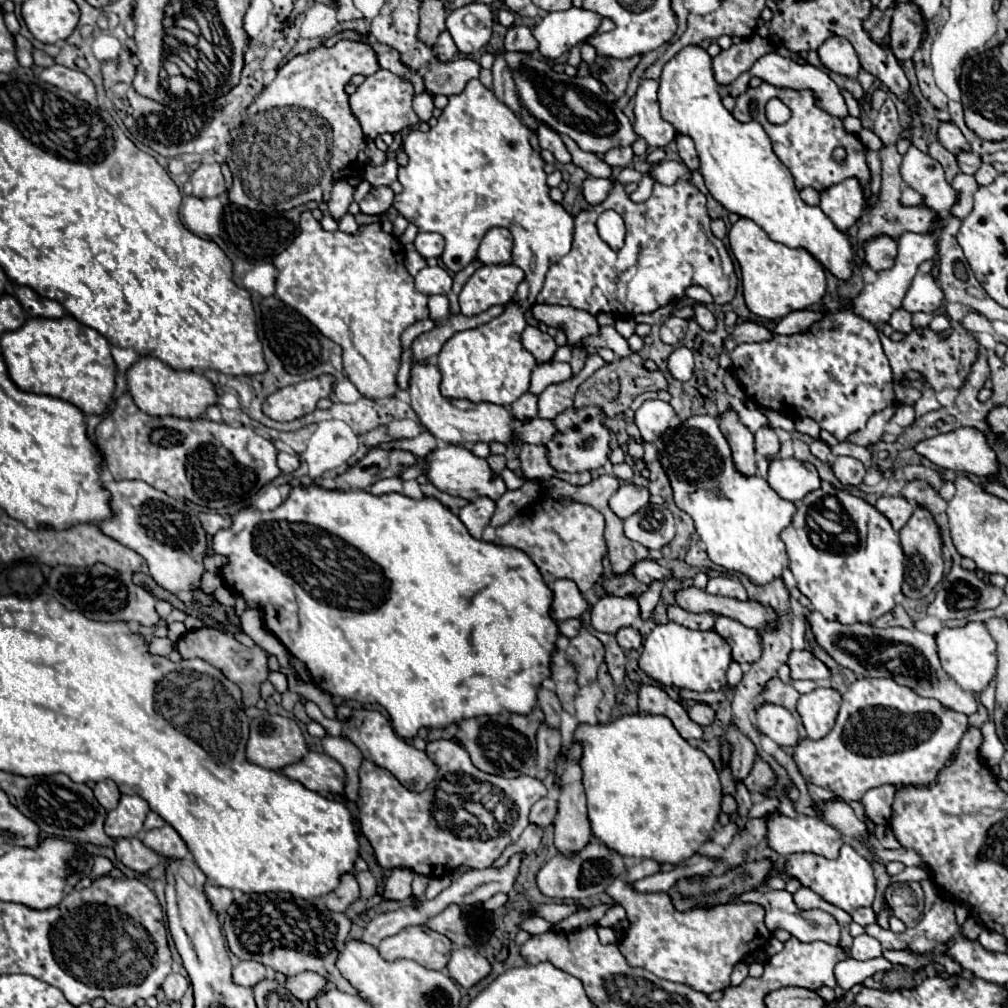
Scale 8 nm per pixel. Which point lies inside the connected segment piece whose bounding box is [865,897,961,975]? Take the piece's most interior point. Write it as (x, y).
(931, 936)

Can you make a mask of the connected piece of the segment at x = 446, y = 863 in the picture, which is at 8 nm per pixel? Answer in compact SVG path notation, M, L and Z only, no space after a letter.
M439 739L439 741L427 743L425 751L427 751L427 757L437 765L437 769L439 769L437 775L467 773L467 775L475 777L477 781L487 781L487 783L499 787L517 805L519 817L509 827L509 831L505 831L503 835L499 835L495 839L481 841L481 839L455 837L451 831L441 829L435 823L435 819L431 815L429 789L423 791L423 793L409 791L401 783L397 783L397 779L387 769L383 769L383 767L379 767L371 761L363 761L361 771L359 771L361 785L359 785L357 807L361 811L361 815L359 815L361 829L373 845L379 865L385 867L385 869L407 867L407 869L413 869L415 873L421 873L421 875L433 875L433 869L435 869L433 865L445 867L445 869L455 869L455 867L487 869L487 867L491 867L501 857L505 847L513 845L519 839L519 835L523 833L523 829L529 825L529 809L537 799L547 795L547 787L535 777L521 775L519 779L505 779L505 777L499 777L499 775L487 775L487 773L479 771L471 763L467 751L463 751L463 747L457 741Z

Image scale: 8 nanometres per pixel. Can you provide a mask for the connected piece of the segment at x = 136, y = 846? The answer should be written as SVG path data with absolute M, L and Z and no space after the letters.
M137 837L119 839L115 845L115 855L125 867L137 873L145 873L161 861L161 857L155 855L155 851L151 851L149 847L145 847Z

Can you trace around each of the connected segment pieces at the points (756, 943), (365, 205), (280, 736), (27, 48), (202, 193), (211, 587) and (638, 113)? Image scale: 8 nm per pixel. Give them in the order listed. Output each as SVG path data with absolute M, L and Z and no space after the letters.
M621 877L615 879L615 883L611 883L611 887L607 887L607 893L625 907L627 919L631 923L625 937L619 943L619 949L621 949L623 957L627 959L627 963L633 967L643 967L661 979L685 983L707 995L713 991L727 989L731 985L733 967L741 959L745 959L749 953L763 949L767 945L767 941L771 939L771 931L765 927L765 921L763 921L765 909L757 903L737 901L737 903L719 905L713 909L691 909L687 913L681 913L681 911L675 911L667 893L645 893L645 895L635 893L633 887L627 885Z
M373 187L359 205L367 215L383 215L393 205L393 197L395 193L389 187Z
M263 713L259 717L253 717L249 723L249 741L247 741L247 761L267 767L267 769L283 769L285 765L291 765L299 761L307 753L307 745L303 739L303 733L295 719Z
M15 35L15 39L17 39L17 59L19 59L19 64L23 67L31 67L33 65L33 57L31 57L31 43L25 39L25 37L21 37L21 35Z
M217 161L201 163L201 167L193 171L191 193L195 197L219 197L221 193L225 193L225 181Z
M207 571L207 573L203 575L203 589L205 589L205 591L211 591L211 593L213 593L213 591L216 589L215 593L213 594L215 595L218 603L219 595L223 597L223 593L221 593L221 591L223 591L223 587L228 586L224 585L223 579L221 579L217 573L209 573L209 571Z
M641 79L637 95L635 95L635 121L633 129L641 135L649 147L665 147L675 139L675 129L671 123L661 119L659 101L657 101L659 81Z

